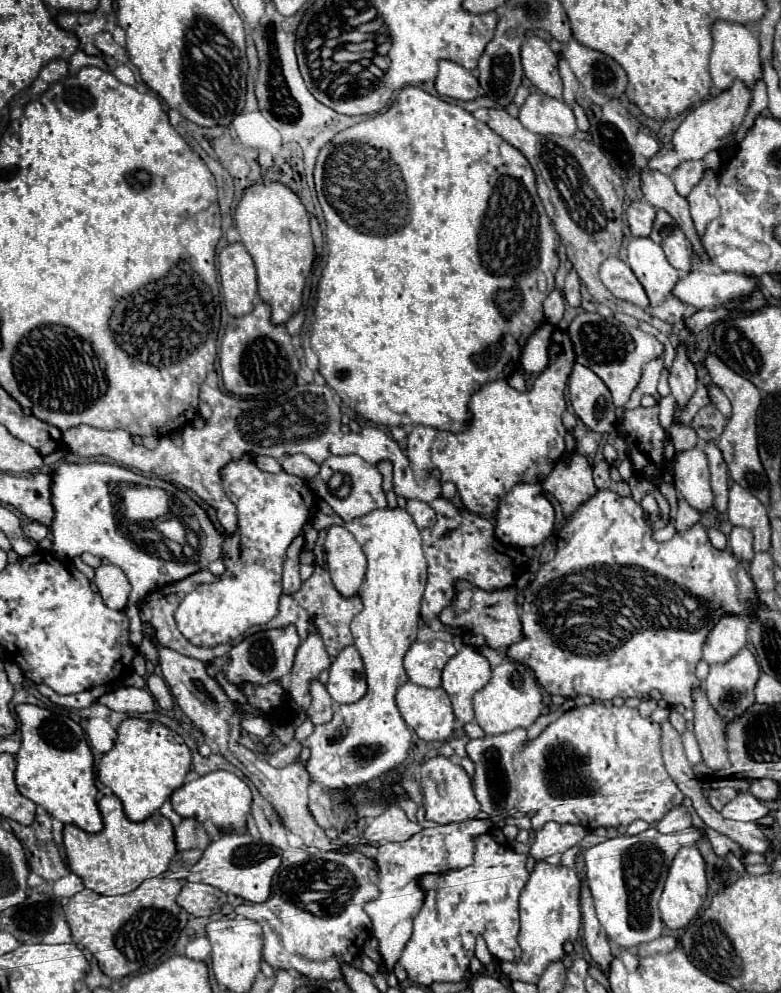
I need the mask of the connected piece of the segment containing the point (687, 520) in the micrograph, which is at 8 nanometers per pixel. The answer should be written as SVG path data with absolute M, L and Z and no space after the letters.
M678 499L678 513L674 517L676 531L690 529L694 523L698 523L698 519L700 519L700 511L696 511L686 499Z

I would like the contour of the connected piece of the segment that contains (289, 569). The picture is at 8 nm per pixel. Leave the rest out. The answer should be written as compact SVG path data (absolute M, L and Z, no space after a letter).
M298 535L290 547L288 547L288 553L286 553L286 561L284 561L284 571L282 571L282 585L284 585L284 593L294 593L296 589L300 589L300 575L298 575L298 555L304 547L304 535Z

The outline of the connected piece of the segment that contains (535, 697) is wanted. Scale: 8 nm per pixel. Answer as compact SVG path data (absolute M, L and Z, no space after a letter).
M504 661L502 665L498 665L492 671L492 679L488 681L488 685L474 695L474 711L478 725L484 729L486 735L508 733L518 727L528 729L542 711L542 693L532 671L526 665L514 661Z

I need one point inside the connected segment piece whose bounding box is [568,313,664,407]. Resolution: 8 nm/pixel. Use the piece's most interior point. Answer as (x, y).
(617, 353)

